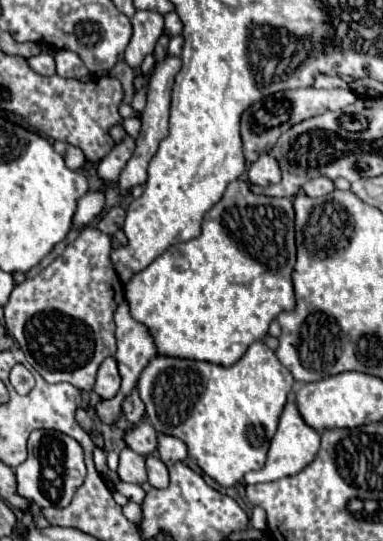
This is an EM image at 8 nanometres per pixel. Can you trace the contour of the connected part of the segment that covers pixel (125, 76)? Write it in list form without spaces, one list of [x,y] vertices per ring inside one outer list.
[[[118,62],[118,64],[110,70],[110,74],[122,82],[124,92],[126,92],[124,102],[130,104],[130,102],[132,102],[132,96],[134,96],[134,84],[132,84],[132,80],[134,80],[134,70],[132,70],[126,62]]]

